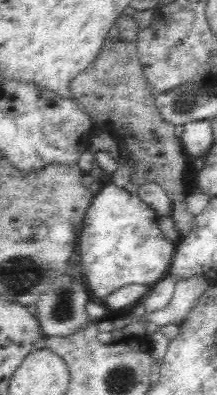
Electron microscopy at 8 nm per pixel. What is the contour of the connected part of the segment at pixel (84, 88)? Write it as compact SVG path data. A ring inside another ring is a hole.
M119 16L105 37L97 58L69 83L70 98L76 107L86 112L100 131L116 132L132 152L138 164L132 182L157 182L163 185L172 201L175 226L182 236L195 226L195 216L186 210L187 184L183 182L187 160L180 138L174 134L174 125L168 123L156 109L156 97L144 77L138 54L137 35L140 31L133 16Z

